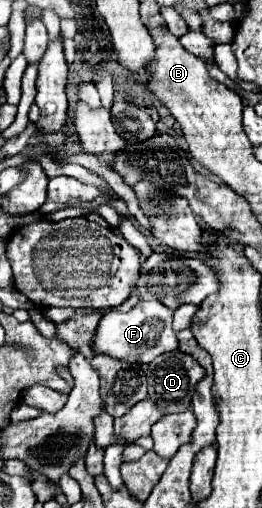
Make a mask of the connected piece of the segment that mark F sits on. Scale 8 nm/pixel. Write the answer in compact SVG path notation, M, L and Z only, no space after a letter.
M157 299L139 301L129 313L109 311L103 315L101 325L97 327L97 337L93 341L97 353L109 353L111 357L129 361L129 363L151 363L157 355L179 349L177 333L171 327L173 309L167 309Z

